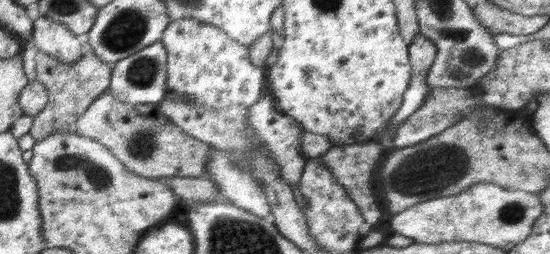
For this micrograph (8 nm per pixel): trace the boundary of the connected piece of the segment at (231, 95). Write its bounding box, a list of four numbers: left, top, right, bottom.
[161,18,266,110]

